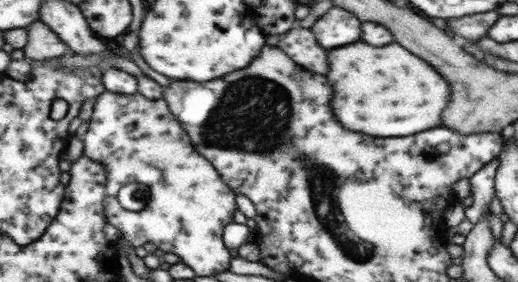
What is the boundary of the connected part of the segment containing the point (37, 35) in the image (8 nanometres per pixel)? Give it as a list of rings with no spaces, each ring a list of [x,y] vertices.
[[[37,21],[30,27],[30,44],[26,48],[29,60],[48,60],[62,58],[72,55],[74,51],[70,49],[68,43],[64,43],[62,37],[58,35],[48,24]]]

